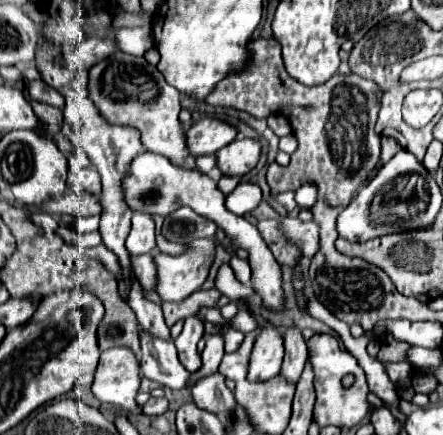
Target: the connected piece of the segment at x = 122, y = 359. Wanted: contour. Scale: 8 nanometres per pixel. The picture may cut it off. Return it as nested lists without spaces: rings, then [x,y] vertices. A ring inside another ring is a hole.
[[[107,349],[101,353],[99,369],[93,381],[93,395],[101,403],[117,405],[121,409],[137,413],[137,391],[141,375],[139,361],[131,349]]]

